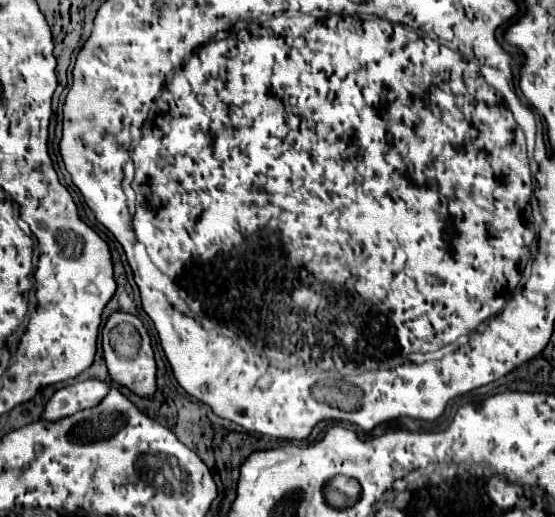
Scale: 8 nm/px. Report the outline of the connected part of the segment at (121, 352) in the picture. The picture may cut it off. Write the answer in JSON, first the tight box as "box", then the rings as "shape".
{"box":[102,310,156,396],"shape":[[[114,310],[102,328],[102,346],[108,372],[116,382],[128,386],[140,396],[152,396],[156,392],[156,362],[151,339],[138,316],[124,310]]]}

